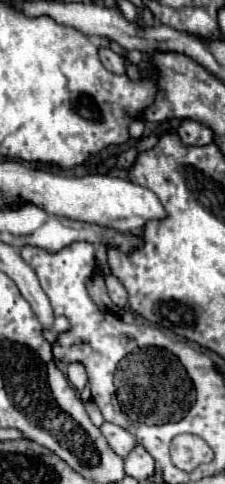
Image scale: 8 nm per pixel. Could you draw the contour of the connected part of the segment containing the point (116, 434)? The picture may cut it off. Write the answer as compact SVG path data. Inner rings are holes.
M102 423L100 431L104 433L104 437L108 439L110 447L112 447L120 457L130 455L130 451L138 445L138 439L134 439L134 435L130 435L130 431L126 431L124 427L118 427L118 425L114 425L114 423Z

